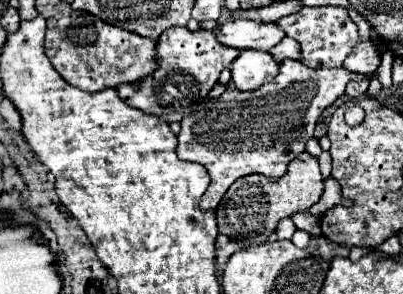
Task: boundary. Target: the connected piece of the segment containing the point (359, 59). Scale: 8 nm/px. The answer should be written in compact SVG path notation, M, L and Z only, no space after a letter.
M367 40L361 42L353 48L353 52L347 56L347 60L343 62L343 66L351 72L359 72L359 74L373 74L377 72L381 64L381 54L375 42Z

